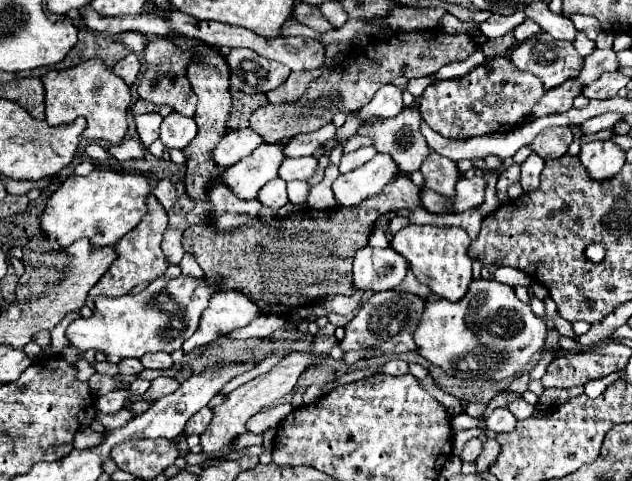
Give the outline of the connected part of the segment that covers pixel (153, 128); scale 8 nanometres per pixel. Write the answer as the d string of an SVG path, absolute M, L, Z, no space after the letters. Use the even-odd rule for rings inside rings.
M144 113L144 115L134 117L134 121L136 121L136 127L138 127L138 135L140 135L142 145L150 147L160 135L162 117L158 113Z

